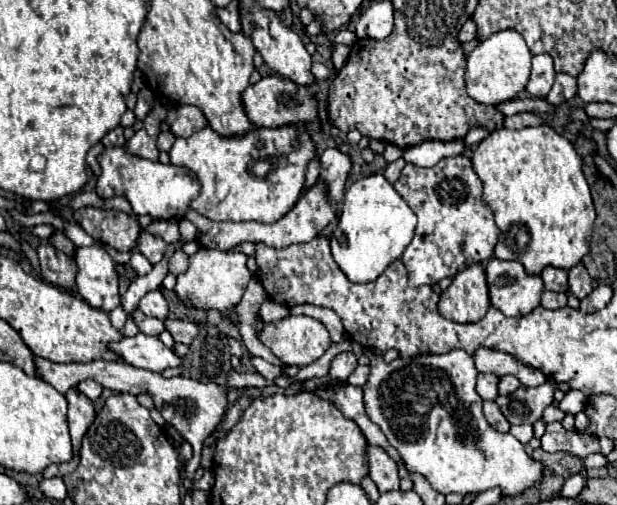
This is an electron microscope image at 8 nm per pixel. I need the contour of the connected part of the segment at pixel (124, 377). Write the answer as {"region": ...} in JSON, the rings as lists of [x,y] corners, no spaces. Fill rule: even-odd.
{"region":[[[34,356],[34,362],[36,362],[36,372],[42,380],[46,380],[48,384],[52,384],[56,390],[60,390],[62,394],[68,390],[68,388],[74,388],[78,382],[86,380],[86,378],[92,378],[96,380],[98,384],[102,384],[104,388],[110,388],[114,392],[130,392],[130,394],[150,394],[154,404],[156,404],[156,410],[164,416],[164,420],[174,426],[178,430],[178,434],[192,444],[194,448],[194,456],[192,460],[188,462],[186,466],[186,476],[192,480],[196,468],[200,466],[200,452],[202,452],[202,444],[204,440],[212,434],[212,430],[220,424],[224,412],[226,412],[226,406],[228,406],[228,388],[226,386],[220,386],[220,384],[214,384],[214,382],[198,382],[198,380],[192,380],[192,378],[186,378],[186,376],[176,376],[176,378],[162,378],[160,374],[156,372],[150,372],[150,370],[142,370],[142,368],[134,368],[126,362],[106,362],[106,360],[94,360],[94,362],[88,362],[88,364],[80,364],[80,362],[70,362],[70,364],[56,364],[56,362],[50,362],[46,358],[40,358],[40,356]]]}

